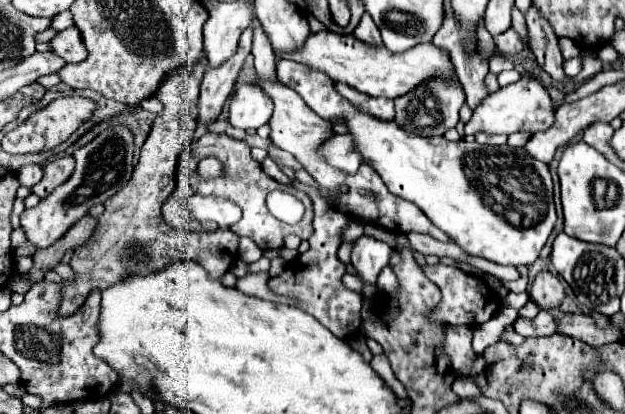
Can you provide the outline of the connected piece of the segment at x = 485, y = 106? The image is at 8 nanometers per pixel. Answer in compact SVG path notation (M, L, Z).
M522 76L518 82L500 88L498 92L490 94L476 110L470 122L464 126L464 134L475 135L476 132L486 134L512 134L512 132L544 132L554 124L554 106L548 90L542 86L538 78Z

